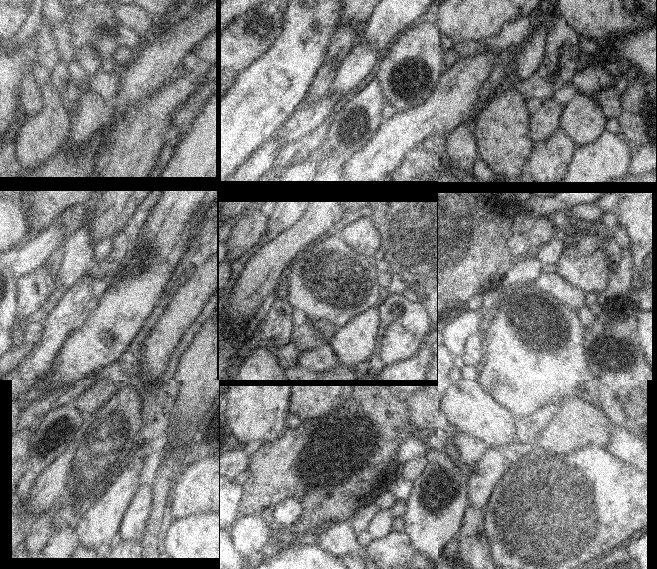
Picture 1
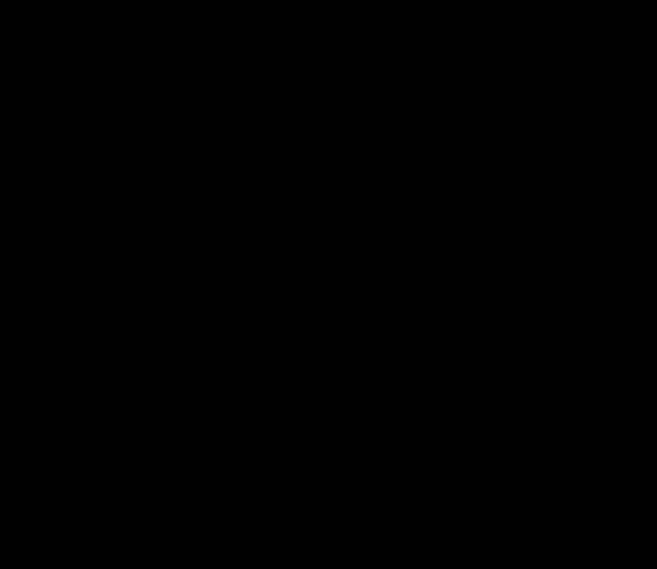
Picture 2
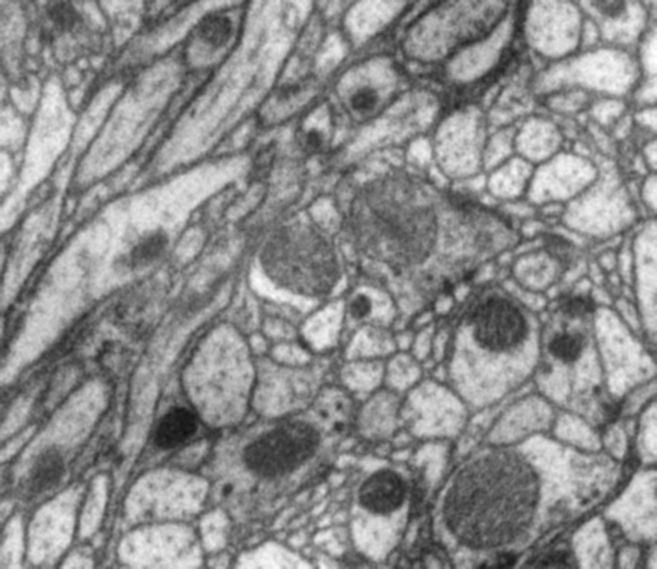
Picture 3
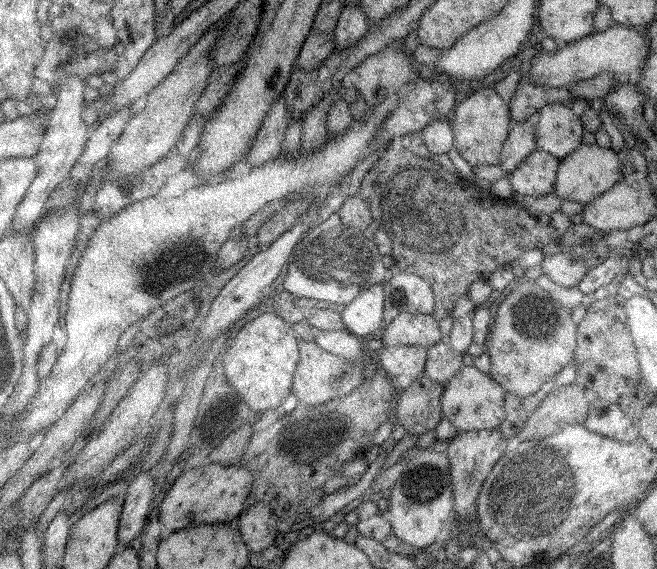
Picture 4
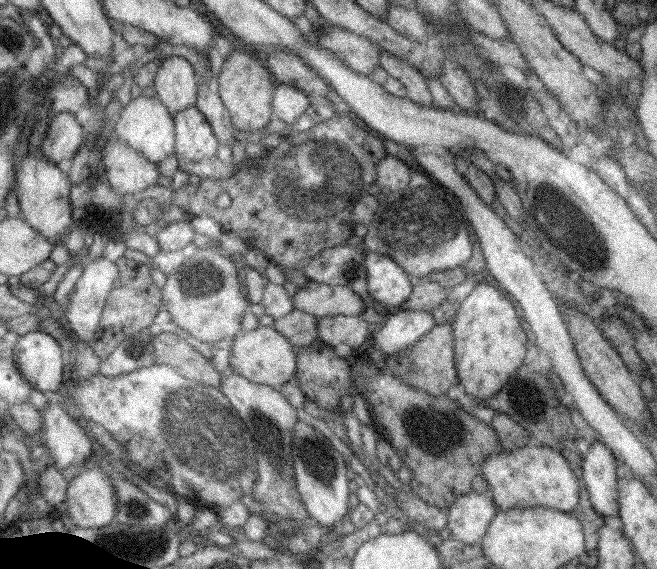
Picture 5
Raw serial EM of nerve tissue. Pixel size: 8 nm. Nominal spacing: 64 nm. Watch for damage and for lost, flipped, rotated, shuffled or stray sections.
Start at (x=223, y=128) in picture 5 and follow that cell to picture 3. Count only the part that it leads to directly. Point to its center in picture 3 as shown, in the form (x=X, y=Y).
(x=501, y=147)

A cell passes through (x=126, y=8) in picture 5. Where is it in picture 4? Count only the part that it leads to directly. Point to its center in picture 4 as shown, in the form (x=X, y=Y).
(x=620, y=49)

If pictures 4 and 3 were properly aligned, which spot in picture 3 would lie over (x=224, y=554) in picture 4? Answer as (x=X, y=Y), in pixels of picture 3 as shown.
(x=181, y=554)

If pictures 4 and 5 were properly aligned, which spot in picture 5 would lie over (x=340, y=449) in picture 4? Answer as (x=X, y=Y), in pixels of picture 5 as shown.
(x=396, y=436)

